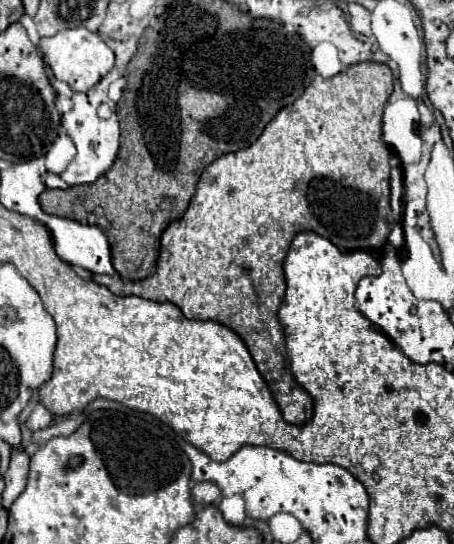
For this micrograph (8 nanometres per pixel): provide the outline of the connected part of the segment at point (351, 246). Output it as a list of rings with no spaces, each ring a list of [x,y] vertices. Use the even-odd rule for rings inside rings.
[[[359,62],[355,66],[349,66],[347,70],[343,70],[341,74],[333,76],[333,78],[323,78],[323,76],[315,76],[313,82],[305,88],[305,92],[301,94],[301,98],[297,98],[291,106],[285,106],[263,130],[263,134],[247,148],[239,150],[239,152],[231,152],[225,154],[221,158],[217,158],[213,164],[209,164],[203,174],[201,180],[197,182],[197,190],[195,196],[191,200],[189,207],[181,220],[175,220],[167,226],[167,230],[161,236],[161,254],[157,260],[157,272],[141,282],[129,282],[127,284],[127,294],[137,294],[141,298],[153,300],[153,302],[171,302],[175,306],[181,308],[181,312],[185,314],[185,318],[189,320],[215,320],[227,328],[231,328],[235,334],[241,336],[241,340],[247,344],[257,370],[261,372],[261,376],[265,378],[267,386],[271,388],[271,394],[275,398],[275,402],[281,408],[283,418],[289,424],[305,424],[313,418],[313,400],[311,396],[295,382],[291,370],[289,370],[289,362],[287,362],[287,350],[285,350],[285,334],[283,328],[277,320],[277,310],[279,304],[283,300],[285,294],[285,272],[283,272],[283,260],[287,256],[287,250],[291,246],[291,240],[295,238],[295,234],[303,232],[303,230],[313,230],[315,234],[321,234],[323,238],[331,240],[335,246],[345,248],[345,250],[365,250],[365,248],[381,248],[387,242],[389,236],[389,148],[387,144],[381,140],[381,118],[383,118],[383,106],[387,102],[387,98],[393,92],[393,74],[389,70],[387,64],[379,64],[379,62]]]

